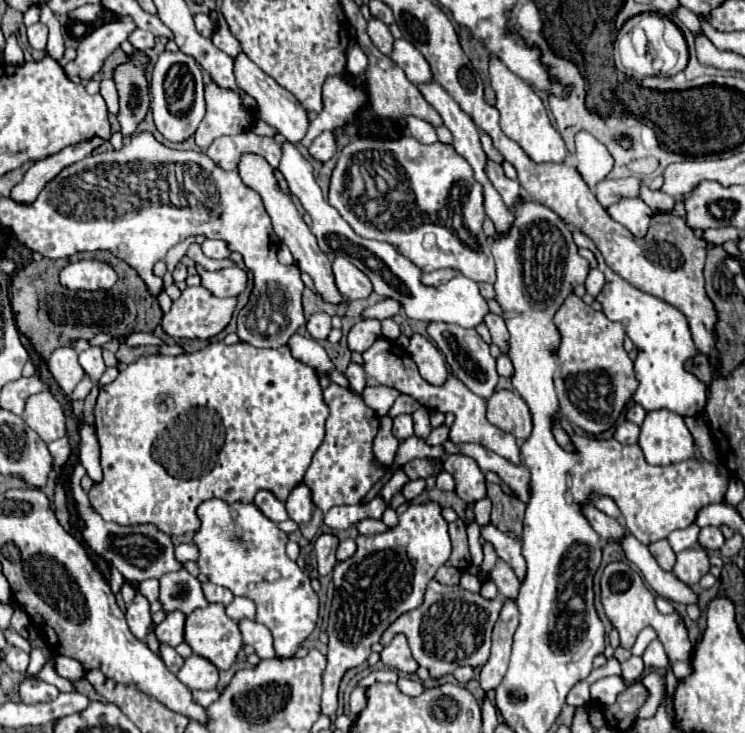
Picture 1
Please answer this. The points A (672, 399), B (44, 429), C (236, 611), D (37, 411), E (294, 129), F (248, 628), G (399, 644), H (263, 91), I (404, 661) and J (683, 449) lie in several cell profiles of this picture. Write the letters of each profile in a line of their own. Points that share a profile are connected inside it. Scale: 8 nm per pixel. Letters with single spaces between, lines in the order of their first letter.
A
B D
C
E H
F
G I
J

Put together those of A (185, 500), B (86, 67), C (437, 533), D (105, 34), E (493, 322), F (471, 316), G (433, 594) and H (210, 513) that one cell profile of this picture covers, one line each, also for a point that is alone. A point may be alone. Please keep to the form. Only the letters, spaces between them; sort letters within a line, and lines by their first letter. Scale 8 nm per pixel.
A
B D
C
E
F
G
H

